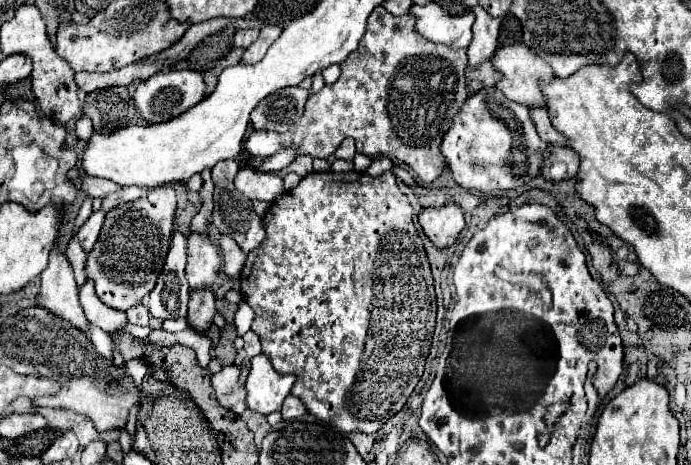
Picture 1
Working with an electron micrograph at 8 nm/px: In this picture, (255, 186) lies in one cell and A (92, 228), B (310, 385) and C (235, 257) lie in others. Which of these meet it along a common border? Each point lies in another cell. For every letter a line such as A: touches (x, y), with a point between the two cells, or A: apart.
A: apart
B: touches (279, 197)
C: apart

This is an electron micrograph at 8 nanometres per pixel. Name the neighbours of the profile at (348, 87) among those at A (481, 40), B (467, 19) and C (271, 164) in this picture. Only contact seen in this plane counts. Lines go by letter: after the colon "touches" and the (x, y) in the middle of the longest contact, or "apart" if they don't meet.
A: touches (467, 58)
B: touches (429, 39)
C: touches (281, 149)

